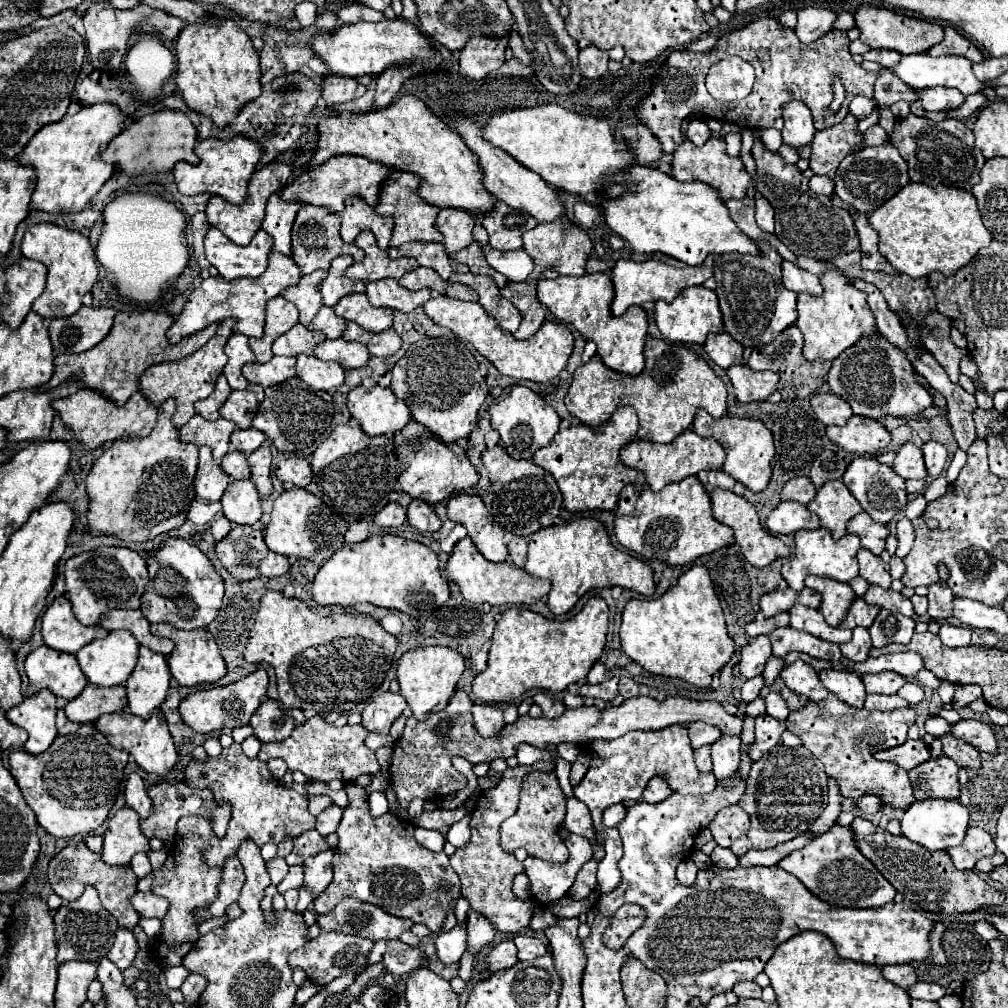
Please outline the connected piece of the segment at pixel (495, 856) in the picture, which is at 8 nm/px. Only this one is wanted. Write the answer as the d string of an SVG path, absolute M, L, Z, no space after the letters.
M538 761L533 765L518 765L514 769L508 767L504 771L502 781L494 789L482 791L482 795L472 811L472 821L470 821L472 839L464 849L458 849L450 857L450 865L458 873L460 883L462 883L462 895L470 901L470 907L476 909L478 913L486 915L496 925L496 929L502 933L522 931L524 927L530 925L530 919L534 915L530 901L522 901L512 893L512 879L514 879L514 875L524 871L524 865L520 861L516 861L516 857L512 853L508 853L500 847L500 825L506 817L516 813L516 807L520 801L518 797L520 797L522 779L534 770L554 771L555 765L547 761Z

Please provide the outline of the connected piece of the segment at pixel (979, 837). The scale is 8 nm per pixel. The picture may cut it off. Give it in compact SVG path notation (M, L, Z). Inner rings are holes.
M968 827L966 837L962 841L962 845L948 849L948 855L952 857L954 865L958 869L974 869L974 863L982 857L988 857L996 851L992 835L986 833L984 829L976 829L976 827Z

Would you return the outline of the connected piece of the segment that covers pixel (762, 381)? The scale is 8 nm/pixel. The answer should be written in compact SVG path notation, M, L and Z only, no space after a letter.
M734 365L726 369L728 379L732 381L734 395L740 403L764 401L770 393L776 391L778 375L772 371L752 371L748 365Z

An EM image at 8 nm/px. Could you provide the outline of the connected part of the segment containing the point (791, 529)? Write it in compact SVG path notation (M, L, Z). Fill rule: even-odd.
M796 501L780 503L768 517L766 527L774 535L790 535L800 529L818 529L818 517Z

